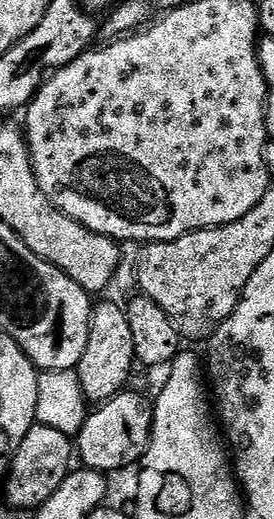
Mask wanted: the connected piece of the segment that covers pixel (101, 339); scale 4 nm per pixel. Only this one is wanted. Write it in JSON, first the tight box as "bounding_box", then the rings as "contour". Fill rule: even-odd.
{"bounding_box":[75,302,135,404],"contour":[[[99,302],[93,309],[87,349],[75,369],[87,400],[93,404],[102,404],[124,391],[135,365],[134,335],[126,309],[115,302]]]}

